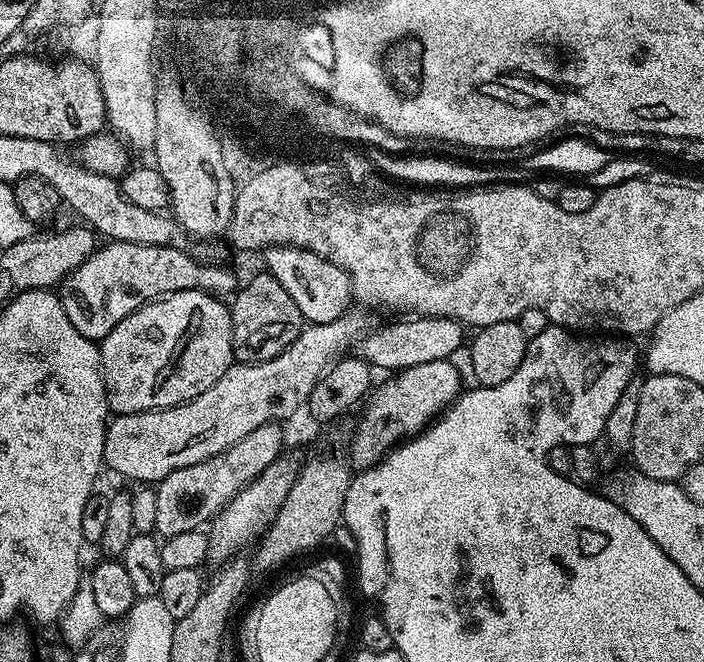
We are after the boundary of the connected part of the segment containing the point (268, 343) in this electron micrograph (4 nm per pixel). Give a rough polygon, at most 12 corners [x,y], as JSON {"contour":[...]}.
{"contour":[[260,270],[230,300],[243,363],[282,354],[306,321]]}

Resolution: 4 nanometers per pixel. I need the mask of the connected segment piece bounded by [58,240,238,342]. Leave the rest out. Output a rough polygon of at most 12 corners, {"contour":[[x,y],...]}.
{"contour":[[108,242],[59,285],[97,342],[150,300],[217,298],[236,276],[184,248]]}

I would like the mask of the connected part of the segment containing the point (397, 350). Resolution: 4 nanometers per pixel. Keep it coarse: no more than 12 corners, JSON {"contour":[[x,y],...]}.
{"contour":[[441,316],[396,318],[358,341],[373,369],[448,360],[465,325]]}

